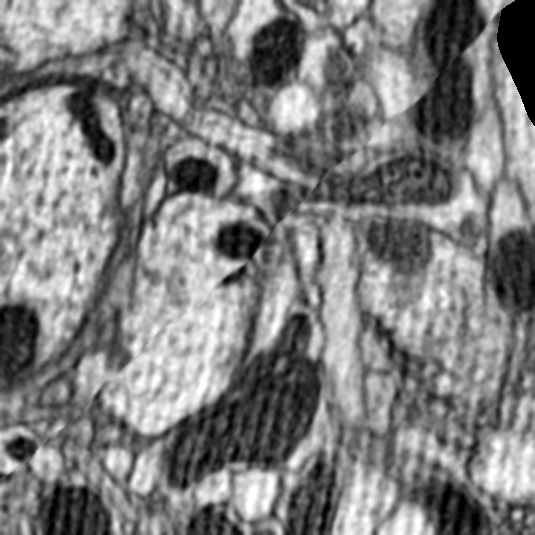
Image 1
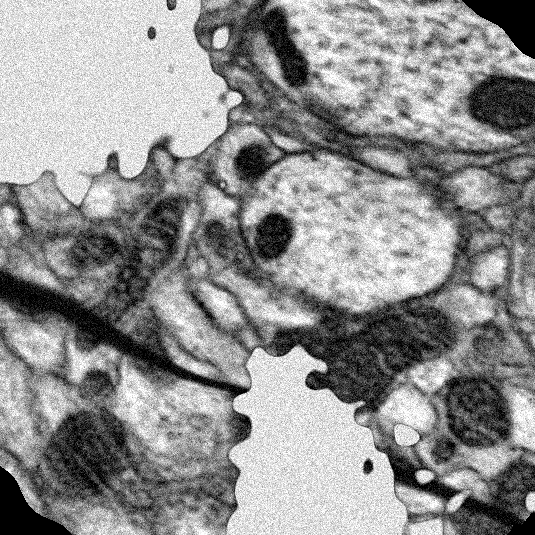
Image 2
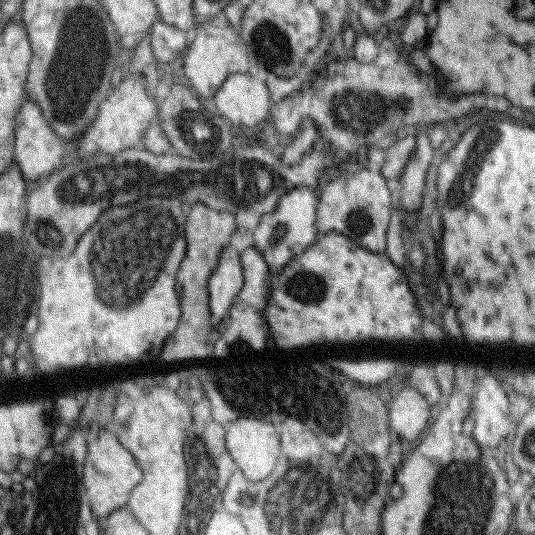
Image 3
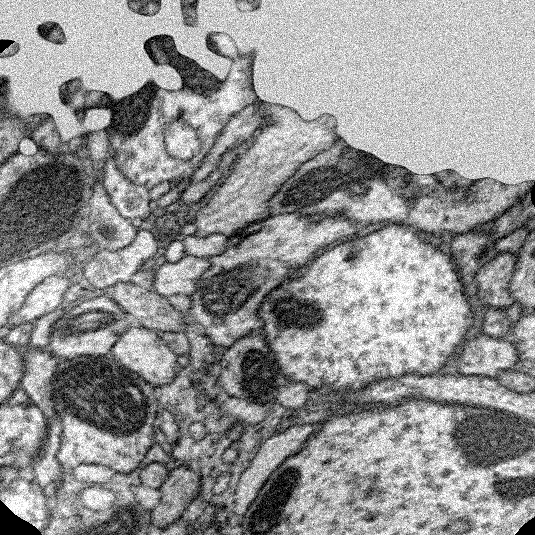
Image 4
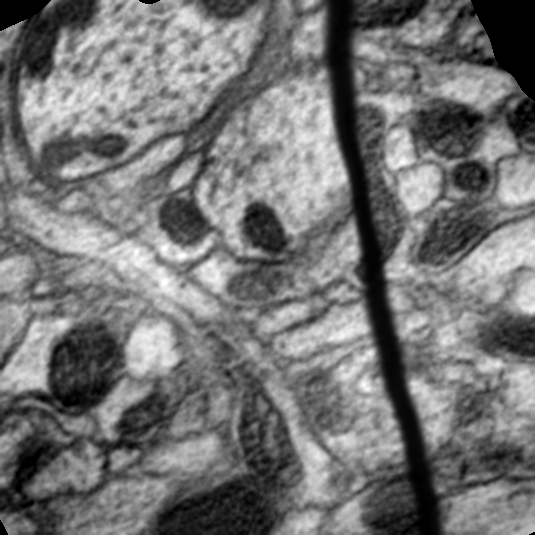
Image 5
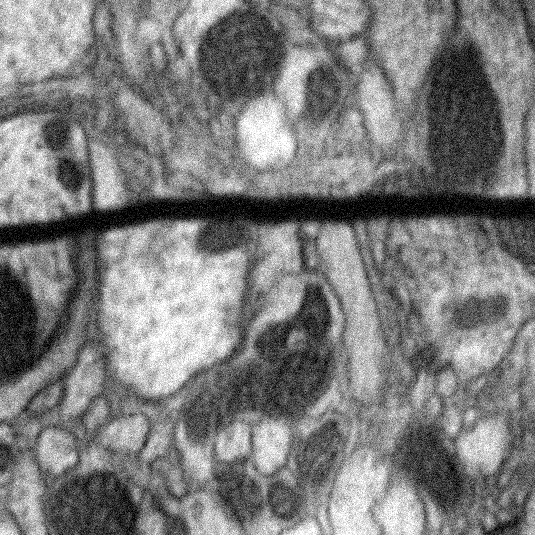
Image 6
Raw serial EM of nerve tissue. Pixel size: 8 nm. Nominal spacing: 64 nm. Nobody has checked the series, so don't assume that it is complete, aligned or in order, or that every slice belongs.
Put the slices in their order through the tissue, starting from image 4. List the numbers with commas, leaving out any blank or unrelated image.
4, 6, 5, 1, 2, 3

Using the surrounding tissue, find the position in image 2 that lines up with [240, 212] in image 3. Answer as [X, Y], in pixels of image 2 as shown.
[177, 255]

